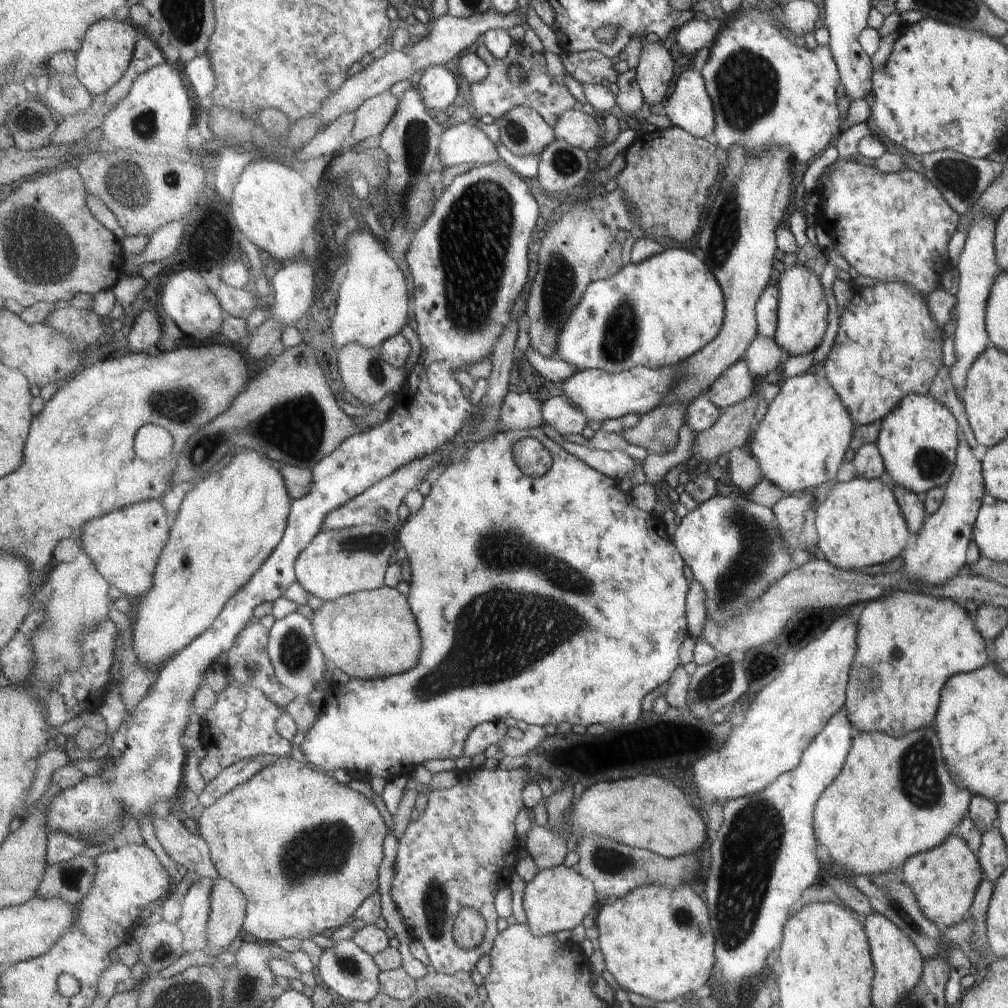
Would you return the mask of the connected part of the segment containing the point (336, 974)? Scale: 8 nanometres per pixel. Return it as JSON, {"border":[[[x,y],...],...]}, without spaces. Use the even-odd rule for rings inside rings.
{"border":[[[342,940],[332,948],[325,950],[320,964],[320,975],[330,990],[334,990],[342,1001],[361,1001],[364,1003],[375,1000],[383,991],[381,973],[383,972],[374,957],[365,952],[354,940]]]}

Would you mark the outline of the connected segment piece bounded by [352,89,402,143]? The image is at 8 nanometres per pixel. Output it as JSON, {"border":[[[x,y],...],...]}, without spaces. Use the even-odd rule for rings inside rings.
{"border":[[[392,89],[370,98],[358,111],[355,128],[352,132],[356,141],[364,142],[375,136],[382,137],[399,114],[402,98]]]}

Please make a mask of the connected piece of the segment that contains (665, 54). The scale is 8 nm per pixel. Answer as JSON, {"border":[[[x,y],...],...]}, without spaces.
{"border":[[[652,38],[650,43],[643,46],[637,74],[645,100],[652,106],[669,98],[670,84],[676,76],[676,62],[660,40]]]}

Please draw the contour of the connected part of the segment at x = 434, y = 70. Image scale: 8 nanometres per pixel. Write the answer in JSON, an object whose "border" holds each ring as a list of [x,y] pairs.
{"border":[[[433,65],[424,73],[418,90],[429,108],[445,111],[460,96],[459,79],[444,65]]]}

